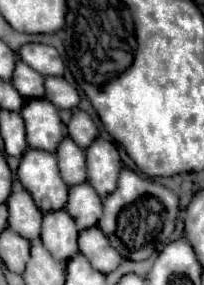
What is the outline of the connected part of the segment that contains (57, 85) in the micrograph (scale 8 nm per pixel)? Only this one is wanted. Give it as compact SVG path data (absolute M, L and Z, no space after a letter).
M47 77L45 91L45 97L57 109L75 109L79 105L79 93L63 77Z

